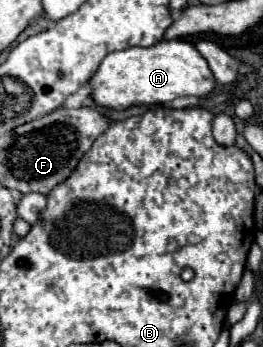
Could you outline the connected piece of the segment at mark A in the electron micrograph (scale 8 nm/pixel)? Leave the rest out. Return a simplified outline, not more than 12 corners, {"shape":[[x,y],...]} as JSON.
{"shape":[[185,40],[107,54],[91,98],[109,110],[207,96],[215,78]]}

